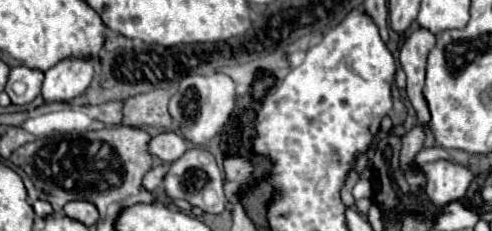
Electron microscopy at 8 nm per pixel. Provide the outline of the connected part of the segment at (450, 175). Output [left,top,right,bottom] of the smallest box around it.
[422,160,474,208]

